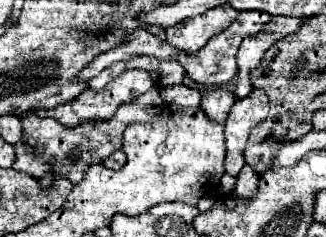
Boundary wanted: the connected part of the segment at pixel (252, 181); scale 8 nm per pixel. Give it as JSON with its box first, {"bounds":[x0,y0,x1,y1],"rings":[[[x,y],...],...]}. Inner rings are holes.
{"bounds":[232,166,258,202],"rings":[[[244,166],[236,178],[232,198],[248,202],[256,192],[258,192],[258,174],[254,174],[254,170],[250,170],[250,166]]]}

